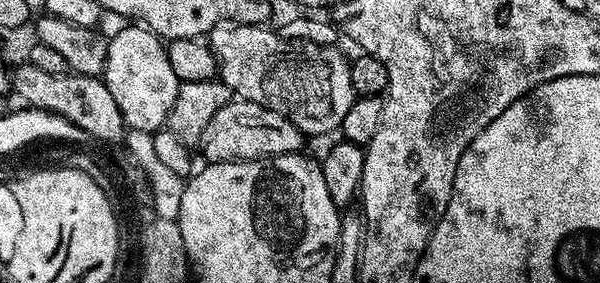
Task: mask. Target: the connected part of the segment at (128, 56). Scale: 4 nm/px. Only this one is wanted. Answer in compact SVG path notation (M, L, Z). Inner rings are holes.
M124 26L116 33L111 33L104 67L104 85L110 90L114 102L118 102L118 110L122 110L122 118L128 128L143 132L159 132L168 123L168 115L174 106L174 98L178 98L178 90L182 81L174 74L174 66L170 66L168 49L165 41L155 32L143 26Z

